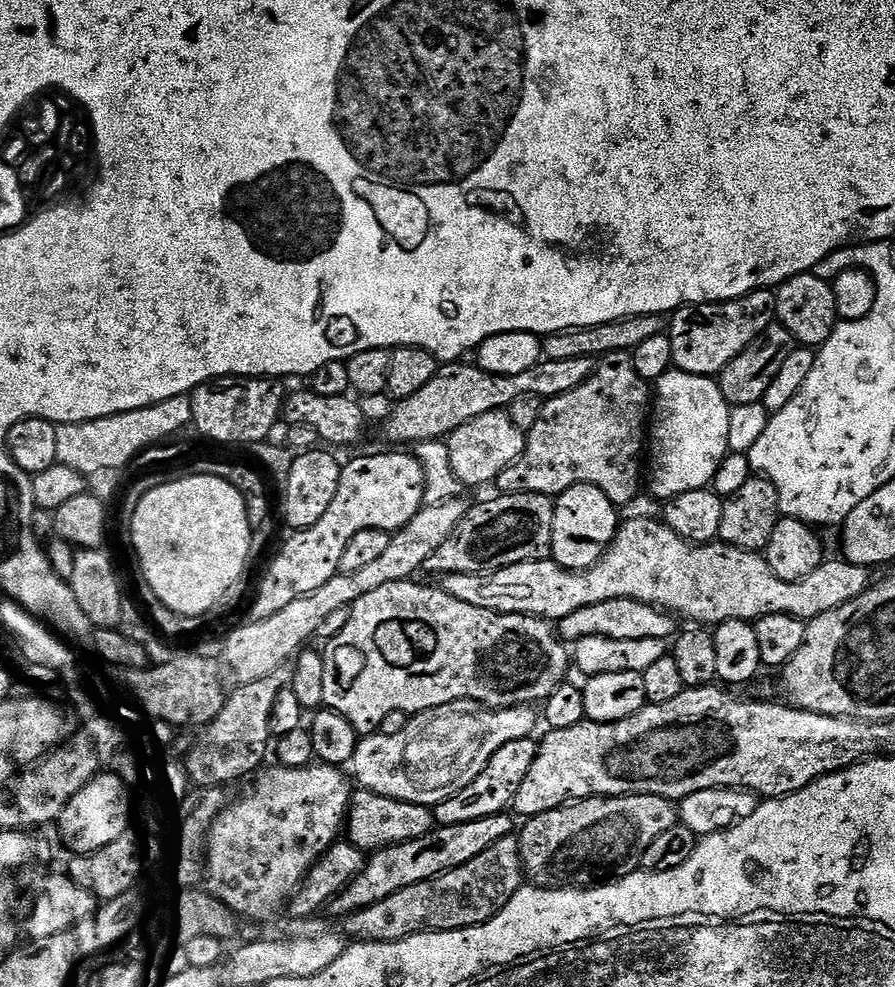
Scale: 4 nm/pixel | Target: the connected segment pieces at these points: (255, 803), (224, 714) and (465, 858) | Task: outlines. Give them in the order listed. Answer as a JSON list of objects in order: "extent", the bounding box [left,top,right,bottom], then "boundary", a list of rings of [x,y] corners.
[{"extent":[206,763,354,920],"boundary":[[[325,763],[307,768],[275,767],[259,773],[260,781],[245,800],[229,803],[210,833],[206,888],[241,917],[252,920],[270,919],[295,894],[296,887],[298,892],[317,861],[337,843],[336,835],[350,812],[348,799],[354,796],[343,767]]]},{"extent":[186,676,278,790],"boundary":[[[267,676],[249,684],[241,683],[240,689],[227,697],[218,718],[203,729],[204,737],[197,739],[191,752],[187,753],[186,771],[196,788],[220,790],[228,786],[224,784],[232,784],[265,767],[264,759],[268,752],[270,756],[274,744],[274,709],[278,703],[276,682],[276,676]]]},{"extent":[330,814,517,918],"boundary":[[[501,814],[490,818],[478,818],[474,822],[465,824],[449,823],[448,828],[439,827],[418,840],[411,840],[406,844],[395,844],[391,848],[382,848],[376,856],[367,861],[364,871],[356,881],[348,886],[332,902],[330,911],[337,918],[343,918],[359,912],[384,900],[387,896],[398,894],[404,888],[421,884],[441,876],[444,872],[454,870],[490,850],[500,840],[511,837],[516,831],[517,817],[512,814]]]}]

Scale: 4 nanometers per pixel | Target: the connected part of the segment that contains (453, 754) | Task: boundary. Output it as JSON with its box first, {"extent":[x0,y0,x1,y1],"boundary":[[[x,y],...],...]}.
{"extent":[358,700,536,805],"boundary":[[[455,700],[446,706],[438,706],[423,713],[407,726],[389,731],[389,736],[367,736],[360,741],[358,765],[360,780],[369,792],[389,796],[395,800],[405,800],[407,804],[439,805],[452,800],[462,790],[466,790],[480,777],[493,758],[510,742],[529,739],[536,728],[536,711],[532,706],[519,708],[493,708],[478,700]]]}

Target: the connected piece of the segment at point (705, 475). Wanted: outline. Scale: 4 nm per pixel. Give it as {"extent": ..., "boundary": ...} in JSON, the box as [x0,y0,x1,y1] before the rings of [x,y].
{"extent":[646,370,733,502],"boundary":[[[670,370],[665,376],[655,381],[654,403],[650,408],[650,427],[646,436],[650,441],[650,460],[652,456],[652,492],[667,502],[674,496],[681,496],[690,490],[707,488],[713,482],[724,455],[729,455],[728,435],[733,409],[722,394],[719,383],[711,376],[695,376],[689,372]]]}

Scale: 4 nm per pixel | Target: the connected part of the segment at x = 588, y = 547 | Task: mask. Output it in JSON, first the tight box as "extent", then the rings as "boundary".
{"extent":[551,484,622,570],"boundary":[[[579,484],[570,486],[554,500],[554,530],[551,559],[564,568],[583,570],[592,568],[604,557],[606,549],[616,539],[622,527],[617,505],[598,486]]]}

